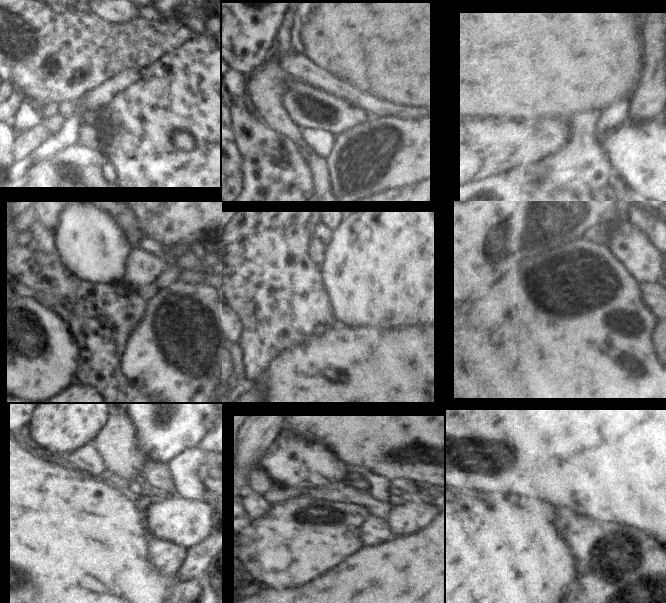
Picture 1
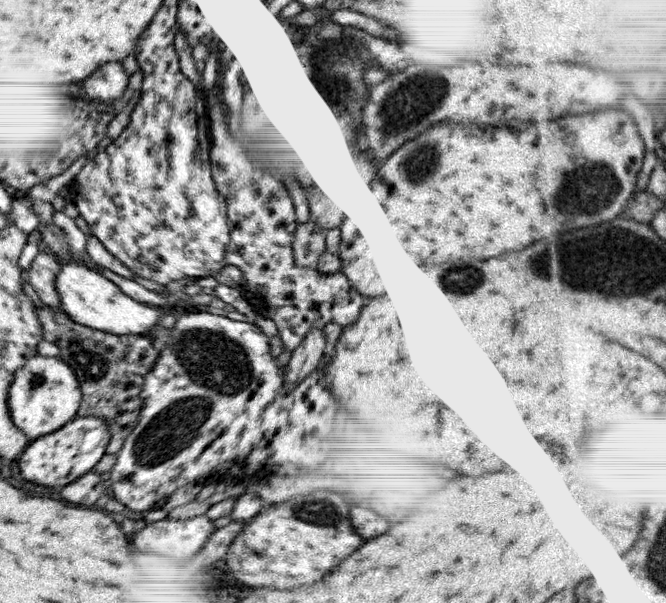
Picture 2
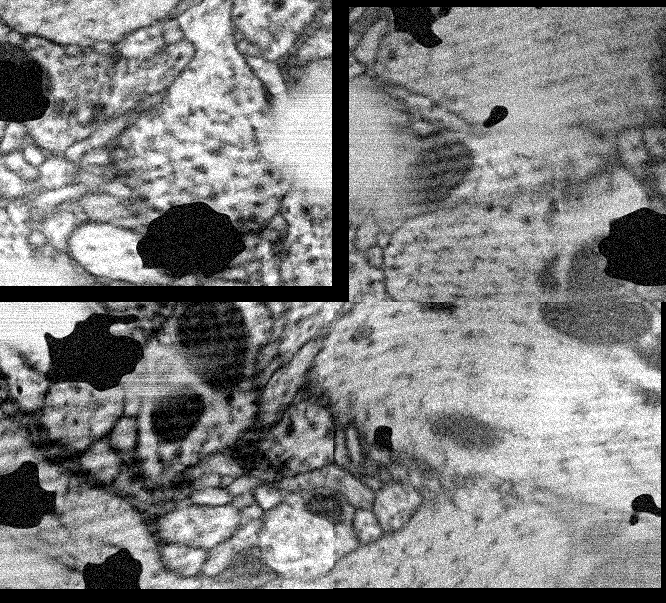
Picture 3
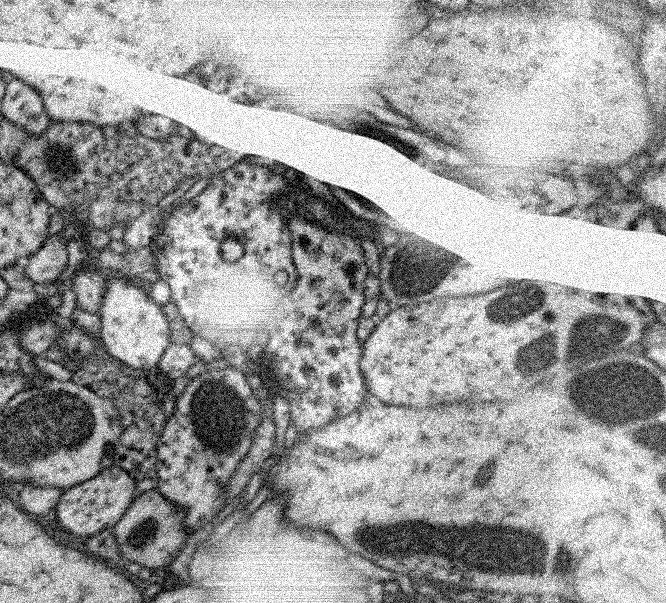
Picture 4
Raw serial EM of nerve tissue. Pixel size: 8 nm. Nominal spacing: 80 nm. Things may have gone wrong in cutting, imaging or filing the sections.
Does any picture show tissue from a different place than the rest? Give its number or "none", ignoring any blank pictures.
none

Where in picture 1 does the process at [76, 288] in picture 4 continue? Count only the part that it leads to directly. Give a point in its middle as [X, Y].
[42, 179]

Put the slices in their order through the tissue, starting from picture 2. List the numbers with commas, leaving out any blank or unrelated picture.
2, 3, 1, 4

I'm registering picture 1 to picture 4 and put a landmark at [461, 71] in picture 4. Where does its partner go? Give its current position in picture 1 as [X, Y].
[371, 19]

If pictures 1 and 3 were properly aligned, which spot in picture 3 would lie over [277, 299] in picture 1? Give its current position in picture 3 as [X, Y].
[320, 275]

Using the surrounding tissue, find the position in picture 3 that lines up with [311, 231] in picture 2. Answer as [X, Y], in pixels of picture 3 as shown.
[372, 227]

